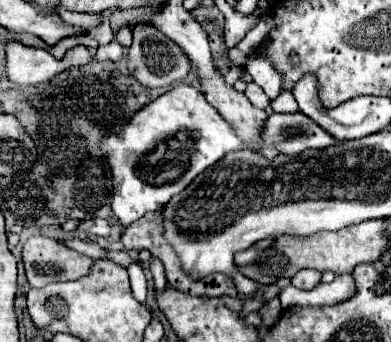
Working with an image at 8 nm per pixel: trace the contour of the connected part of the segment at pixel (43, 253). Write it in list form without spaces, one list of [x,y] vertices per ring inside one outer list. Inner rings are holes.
[[[32,236],[22,252],[26,276],[32,288],[44,288],[50,282],[68,282],[86,276],[92,270],[92,258],[78,254],[48,236]]]

